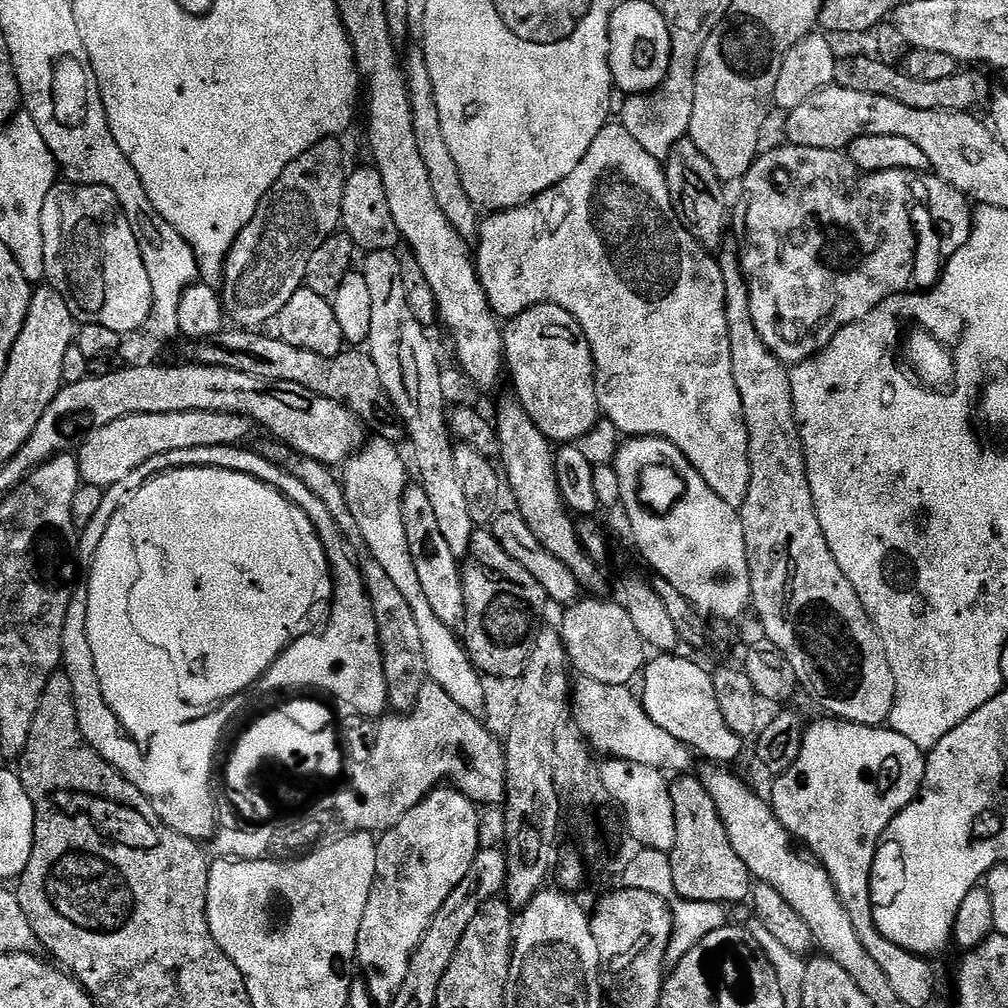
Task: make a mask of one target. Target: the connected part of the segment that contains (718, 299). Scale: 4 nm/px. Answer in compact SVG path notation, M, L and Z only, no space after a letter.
M609 123L600 131L598 138L594 138L594 146L586 150L586 158L582 158L582 162L578 162L578 167L571 174L566 174L562 182L558 182L540 196L535 196L532 201L520 208L485 215L479 221L476 242L476 246L474 244L476 272L480 275L480 281L486 290L486 298L497 317L517 316L535 304L562 306L562 310L566 310L578 322L578 326L590 342L592 360L596 363L596 397L600 403L603 419L614 422L619 432L628 438L660 436L663 440L669 440L671 444L678 446L678 450L682 450L682 454L692 463L694 470L702 474L707 486L718 494L718 498L722 498L722 502L726 502L734 509L740 509L746 502L746 494L750 488L750 458L748 431L742 414L742 398L734 382L734 366L730 358L724 269L720 267L719 259L698 243L684 228L684 223L677 218L661 161L646 154L646 150L642 150L642 146L638 146L638 141L619 123Z

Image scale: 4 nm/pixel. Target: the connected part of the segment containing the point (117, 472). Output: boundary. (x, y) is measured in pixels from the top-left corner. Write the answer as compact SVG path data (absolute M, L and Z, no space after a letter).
M182 410L174 414L138 414L123 416L101 428L95 428L84 437L78 448L80 479L84 484L98 486L102 490L115 489L123 480L127 481L136 468L150 462L158 454L170 454L170 450L194 450L210 446L240 446L248 436L250 422L238 414L211 412L210 410Z

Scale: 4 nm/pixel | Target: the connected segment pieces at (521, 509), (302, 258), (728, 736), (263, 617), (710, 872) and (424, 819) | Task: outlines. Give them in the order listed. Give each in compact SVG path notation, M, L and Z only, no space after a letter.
M515 398L501 402L496 420L494 416L494 427L500 443L498 460L502 465L507 487L508 484L512 487L512 496L516 499L515 511L519 512L526 526L534 530L534 538L538 538L538 542L542 542L542 546L546 546L546 550L550 550L550 554L554 554L554 558L561 560L570 570L581 589L598 587L598 564L584 552L584 547L576 535L576 524L558 490L558 478L554 474L556 457L548 437L542 434L542 430L538 430L538 426L534 426L530 414L526 414L526 410Z
M329 138L318 142L310 150L306 150L306 154L294 158L294 162L290 162L290 166L286 166L286 170L282 170L282 178L278 178L278 182L274 182L274 186L262 198L262 202L258 206L254 218L250 218L250 222L238 234L238 238L233 241L232 248L228 252L227 259L224 262L224 278L222 281L222 303L227 319L231 323L232 320L236 323L233 325L239 326L244 330L256 330L261 327L259 324L264 324L267 320L268 323L275 321L276 316L282 310L282 306L286 306L286 302L290 302L292 295L304 284L306 262L310 262L310 254L314 254L314 250L318 250L318 246L322 246L322 242L326 242L326 238L333 236L341 227L340 211L342 210L342 194L344 193L346 167L344 168L344 148L340 143L339 139Z
M656 654L645 663L642 669L644 692L642 703L646 714L666 730L666 734L674 734L678 742L682 742L693 753L705 756L708 762L728 762L740 752L742 737L734 734L730 726L726 726L726 718L722 718L722 710L718 710L718 698L714 694L712 672L702 665L687 660L677 654Z
M173 468L141 483L136 490L110 519L102 534L105 538L103 547L91 553L92 569L88 572L86 587L86 634L90 654L94 654L94 670L102 699L108 703L124 731L136 740L147 740L157 736L163 728L203 721L203 716L212 711L215 713L229 696L243 692L263 676L293 640L315 633L328 618L333 575L310 518L306 518L303 510L294 506L294 502L287 500L279 490L252 476L227 472L225 468Z
M677 775L668 789L670 802L674 802L676 827L676 841L670 853L676 895L683 900L709 900L725 906L740 904L743 900L745 903L754 887L752 875L746 870L746 862L734 854L730 834L726 834L726 826L722 826L722 818L718 818L718 808L710 794L706 794L699 775Z
M439 786L422 798L401 820L379 837L376 845L376 877L366 902L366 914L362 914L362 926L356 939L355 963L360 964L362 979L368 987L373 1005L391 1005L392 999L406 982L406 970L410 958L416 952L421 938L426 934L434 914L450 898L450 890L466 878L480 846L481 809L472 803L466 794L453 786Z

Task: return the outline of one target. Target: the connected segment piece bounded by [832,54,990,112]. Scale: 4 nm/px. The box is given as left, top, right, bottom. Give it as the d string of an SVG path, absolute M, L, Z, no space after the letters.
M841 55L834 66L832 83L837 88L858 90L858 94L874 94L878 98L890 98L890 102L902 102L902 106L910 106L910 110L968 112L975 104L983 105L990 96L987 78L976 72L979 71L958 70L950 78L941 78L939 82L917 82L907 72L876 59L875 55Z

